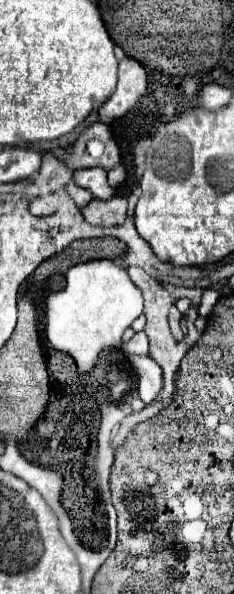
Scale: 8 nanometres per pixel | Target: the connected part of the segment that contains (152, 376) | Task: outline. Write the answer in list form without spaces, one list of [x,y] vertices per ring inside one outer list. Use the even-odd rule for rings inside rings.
[[[130,356],[130,364],[138,374],[138,394],[148,404],[162,388],[162,370],[150,356]]]

